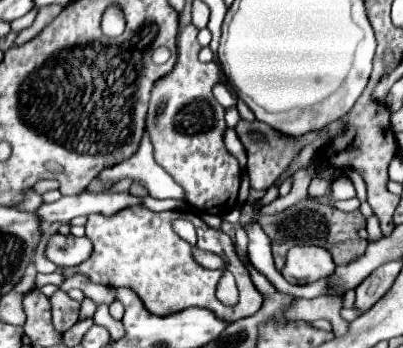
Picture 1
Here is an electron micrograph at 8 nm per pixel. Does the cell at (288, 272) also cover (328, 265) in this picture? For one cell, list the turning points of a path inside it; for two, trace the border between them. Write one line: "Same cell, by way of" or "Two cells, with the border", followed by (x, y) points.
Same cell, by way of (307, 266)

